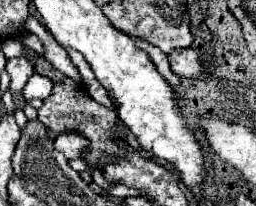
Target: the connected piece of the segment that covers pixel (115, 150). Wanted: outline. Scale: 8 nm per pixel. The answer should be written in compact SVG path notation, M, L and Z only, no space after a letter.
M38 58L34 68L36 68L38 74L44 74L44 76L48 76L48 78L54 80L54 92L50 94L50 98L44 100L44 106L38 110L38 120L40 120L46 128L50 128L50 130L56 132L56 134L62 134L62 132L66 132L66 130L84 132L84 136L90 140L90 156L84 156L84 160L86 160L90 166L94 166L94 168L98 166L98 160L100 160L100 156L102 156L104 152L106 152L110 158L124 154L122 148L118 148L118 144L114 142L114 138L120 136L120 134L114 130L114 124L116 124L116 120L118 120L116 110L108 110L108 108L104 108L102 104L98 104L96 100L92 100L92 98L80 96L80 94L74 90L74 88L76 88L76 82L70 80L70 78L66 78L66 76L62 76L60 72L56 72L48 60Z

